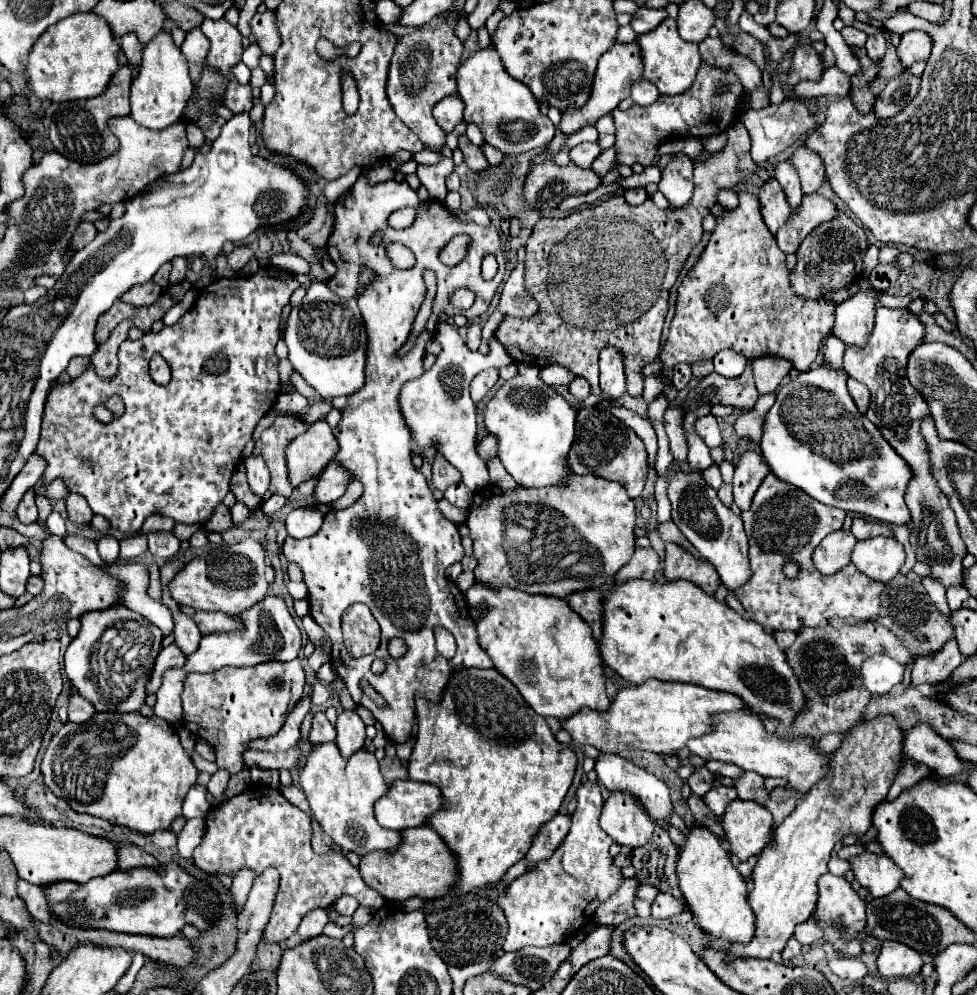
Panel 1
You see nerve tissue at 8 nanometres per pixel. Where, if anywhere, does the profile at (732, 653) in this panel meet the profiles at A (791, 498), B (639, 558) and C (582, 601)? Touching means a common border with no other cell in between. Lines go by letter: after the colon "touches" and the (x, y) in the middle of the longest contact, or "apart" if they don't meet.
A: touches (761, 625)
B: touches (635, 578)
C: touches (601, 619)

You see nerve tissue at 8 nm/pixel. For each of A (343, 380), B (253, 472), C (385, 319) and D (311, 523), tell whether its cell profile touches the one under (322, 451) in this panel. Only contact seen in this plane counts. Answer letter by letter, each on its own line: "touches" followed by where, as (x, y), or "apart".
A: apart
B: apart
C: touches (338, 442)
D: apart

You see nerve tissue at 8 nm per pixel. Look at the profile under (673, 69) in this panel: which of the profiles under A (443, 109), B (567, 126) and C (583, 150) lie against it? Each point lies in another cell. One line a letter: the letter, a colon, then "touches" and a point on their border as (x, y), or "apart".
A: apart
B: touches (641, 58)
C: apart

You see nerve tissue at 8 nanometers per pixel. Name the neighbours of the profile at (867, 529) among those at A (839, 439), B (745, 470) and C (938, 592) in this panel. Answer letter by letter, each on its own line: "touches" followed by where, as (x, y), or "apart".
A: touches (881, 521)
B: apart
C: apart

